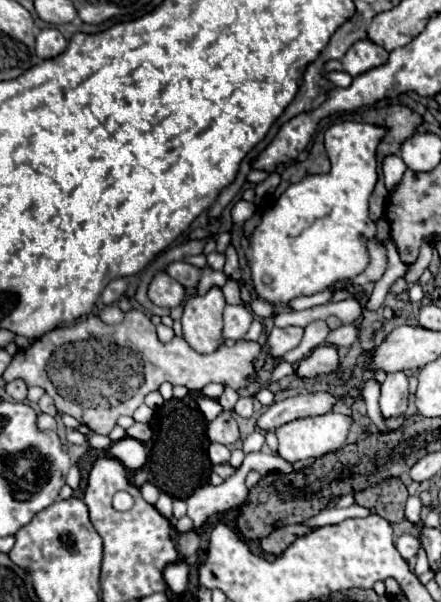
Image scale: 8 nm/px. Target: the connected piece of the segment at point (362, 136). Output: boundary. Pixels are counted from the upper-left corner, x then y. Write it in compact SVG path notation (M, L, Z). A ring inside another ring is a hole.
M343 121L325 131L324 145L331 163L329 173L309 175L299 183L287 187L277 203L263 215L261 223L251 235L251 281L261 299L267 303L289 303L295 297L315 295L337 281L357 277L369 265L367 241L375 237L375 223L369 219L369 195L377 181L375 149L383 139L383 127L371 127L367 123Z

